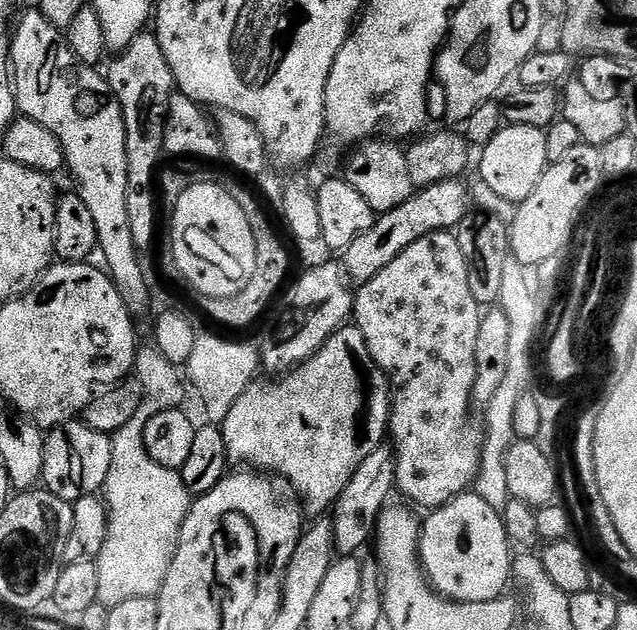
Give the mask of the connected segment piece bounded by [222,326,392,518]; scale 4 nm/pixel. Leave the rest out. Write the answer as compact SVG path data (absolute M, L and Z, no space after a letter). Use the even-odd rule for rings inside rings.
M345 326L330 334L328 341L310 359L297 364L279 378L268 378L265 384L260 383L251 384L242 398L234 402L230 414L226 414L222 431L228 459L233 465L247 466L252 470L289 480L293 490L300 495L298 500L303 511L307 515L309 512L309 517L312 518L323 517L342 494L358 466L376 448L381 447L389 435L392 390L388 386L388 380L374 358L370 358L370 350L366 350L366 338L362 338L362 330Z

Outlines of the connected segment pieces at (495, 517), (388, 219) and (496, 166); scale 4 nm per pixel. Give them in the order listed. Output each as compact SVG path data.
M469 490L427 516L420 529L420 567L433 589L457 604L490 602L505 595L504 587L513 579L514 549L508 542L503 515Z
M463 179L447 180L438 182L429 188L421 188L413 191L402 206L395 210L379 213L370 230L362 234L362 238L356 239L348 249L342 254L342 267L348 274L349 281L353 285L359 286L370 282L374 274L379 274L406 250L418 238L426 238L426 234L435 232L447 232L454 230L458 222L462 222L464 216L470 212L470 188Z
M505 123L498 130L498 134L494 134L494 138L490 138L490 142L483 145L479 152L479 179L484 180L486 186L490 186L490 190L494 190L494 194L498 194L498 198L506 198L506 202L510 202L513 206L520 205L523 200L530 198L530 194L534 194L534 186L538 186L538 182L542 182L542 174L549 166L548 155L546 154L546 131L534 126Z

